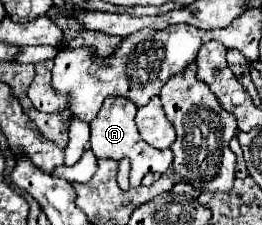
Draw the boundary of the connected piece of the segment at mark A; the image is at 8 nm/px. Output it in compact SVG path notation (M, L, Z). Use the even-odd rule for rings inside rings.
M107 96L99 114L97 114L97 118L91 122L91 150L97 158L111 158L111 160L129 158L131 160L131 184L139 186L141 178L147 172L163 174L173 162L173 152L169 148L157 150L157 148L145 144L145 140L141 140L137 126L133 122L135 110L137 110L137 106L129 98Z

